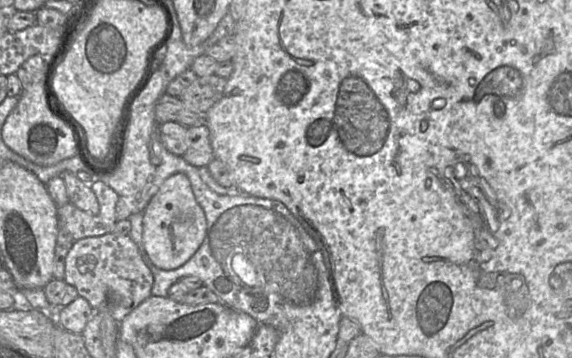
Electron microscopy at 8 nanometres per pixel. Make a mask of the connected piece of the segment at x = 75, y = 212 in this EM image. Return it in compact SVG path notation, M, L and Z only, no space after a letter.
M102 181L92 183L91 189L100 206L97 215L85 212L71 202L58 208L59 229L68 231L75 241L112 233L117 222L116 204L120 198L119 194Z

